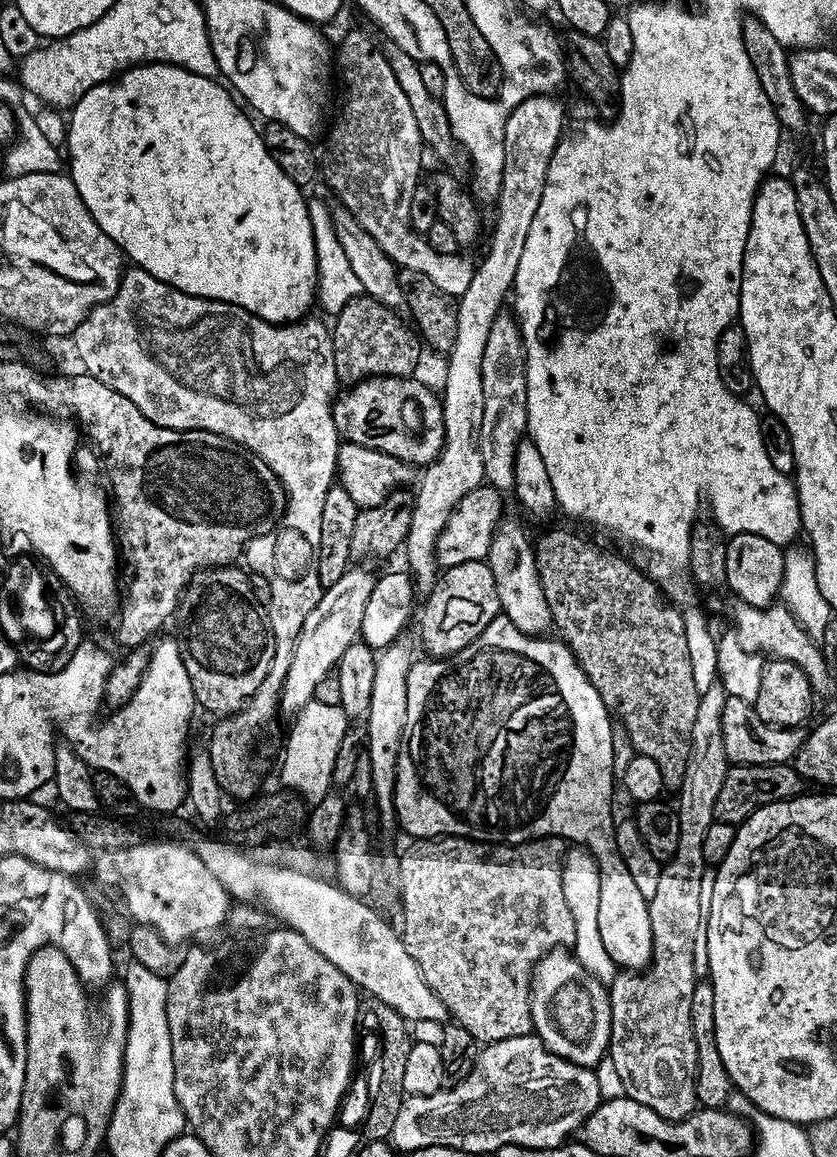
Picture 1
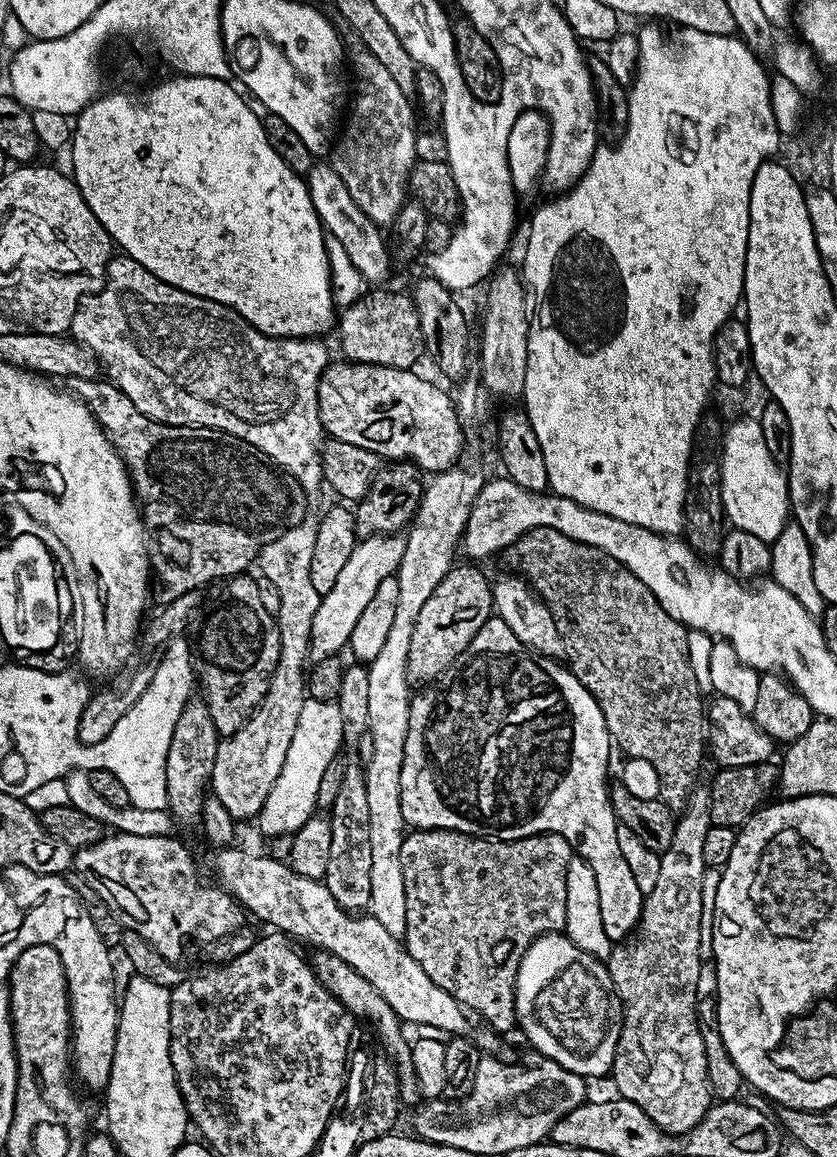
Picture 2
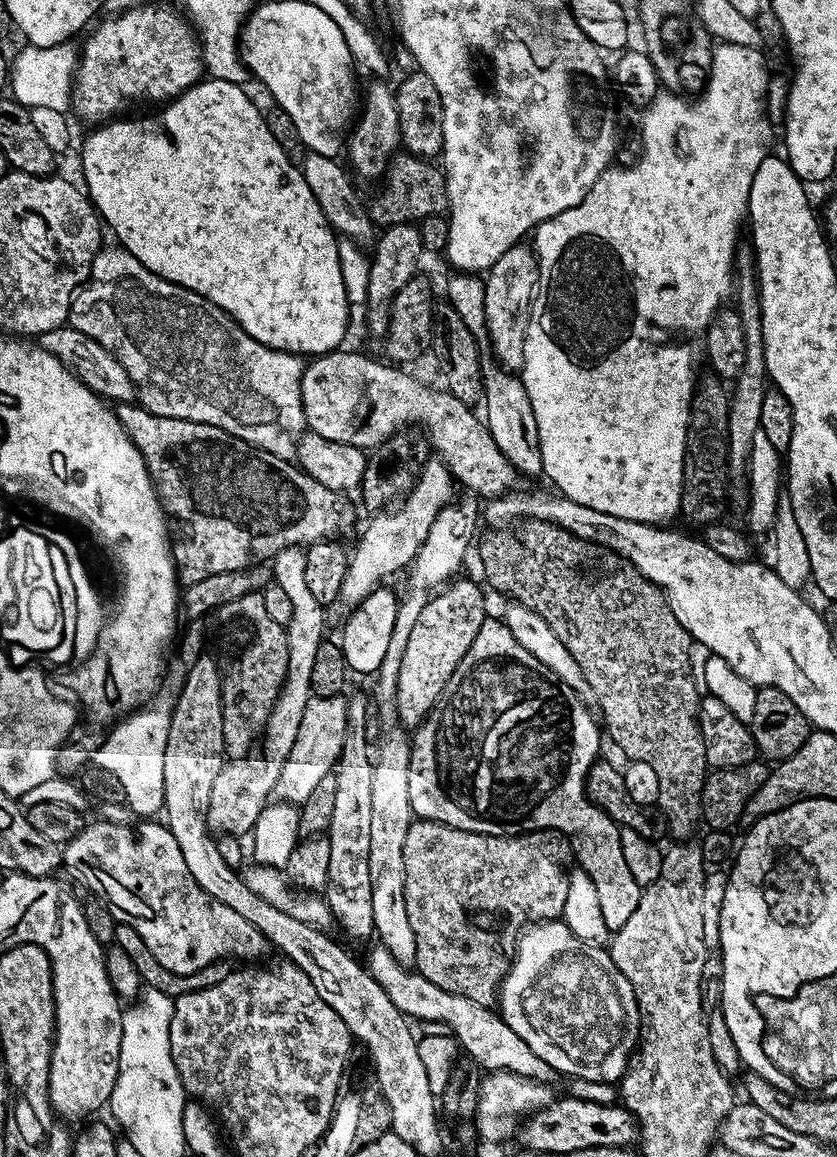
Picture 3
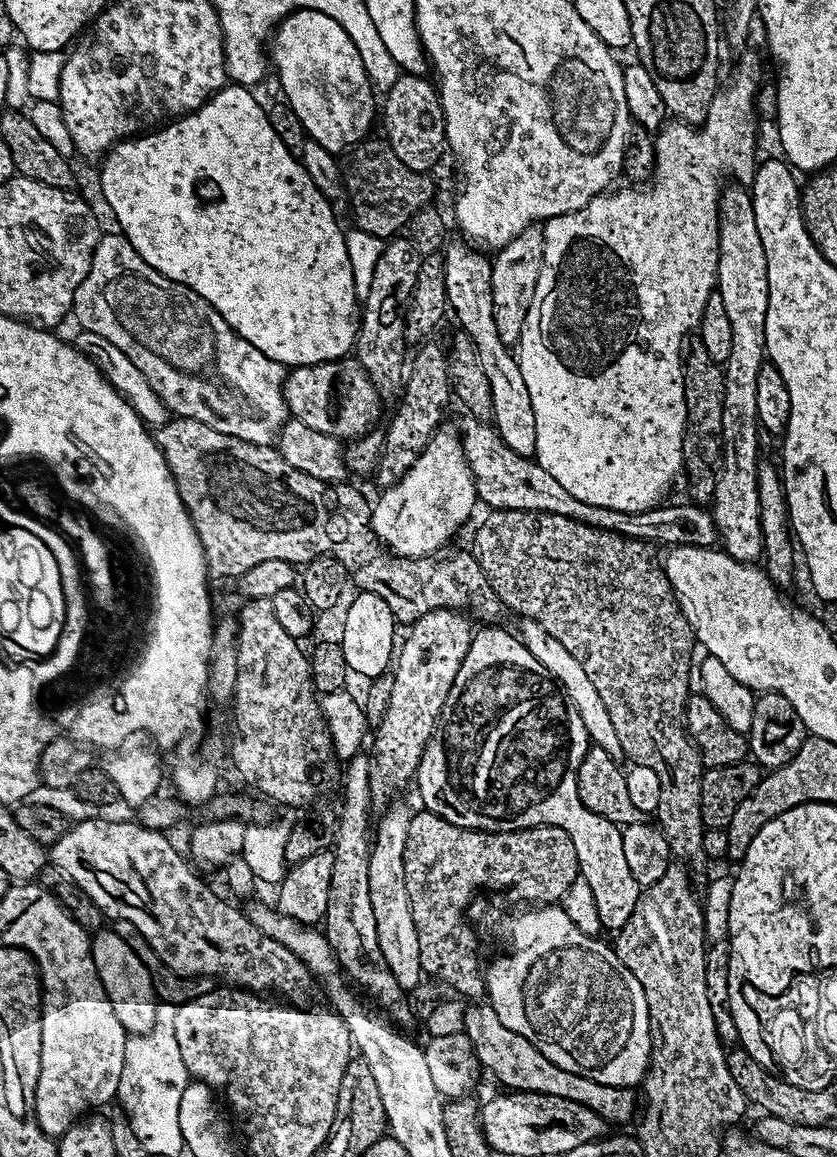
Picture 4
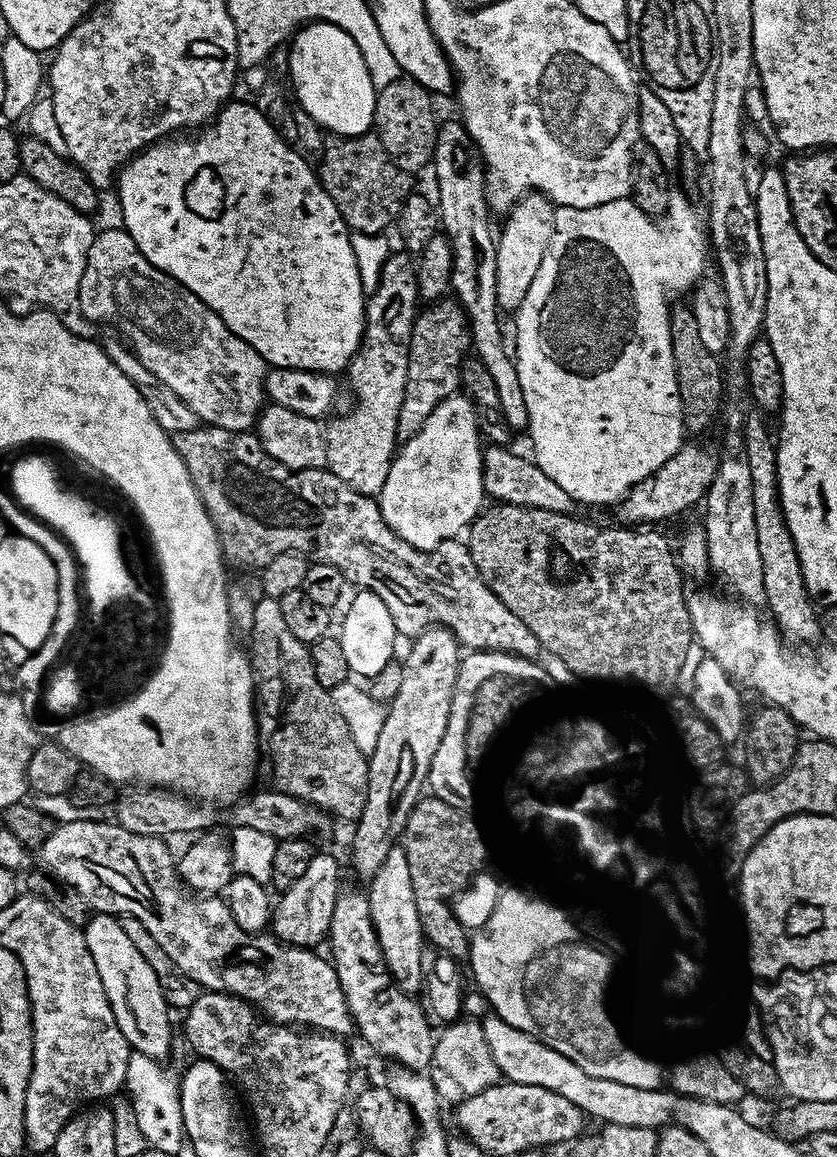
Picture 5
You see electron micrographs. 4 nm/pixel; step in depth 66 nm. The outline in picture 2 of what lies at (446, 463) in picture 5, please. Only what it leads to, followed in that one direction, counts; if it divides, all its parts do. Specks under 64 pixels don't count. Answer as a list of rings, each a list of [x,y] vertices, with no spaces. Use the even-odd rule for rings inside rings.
[[[393,534],[370,536],[357,543],[356,549],[350,554],[350,562],[346,562],[342,574],[338,574],[338,582],[334,582],[334,590],[321,595],[310,638],[310,656],[313,661],[319,662],[327,656],[343,653],[343,648],[345,651],[362,610],[366,610],[370,598],[374,598],[374,590],[378,590],[380,583],[399,568],[405,541],[403,535]]]

